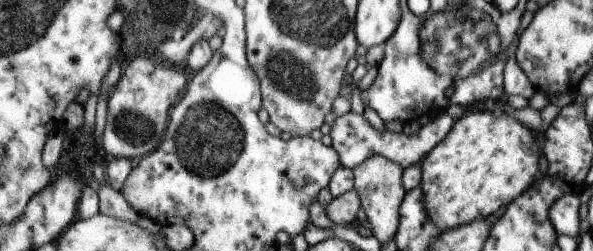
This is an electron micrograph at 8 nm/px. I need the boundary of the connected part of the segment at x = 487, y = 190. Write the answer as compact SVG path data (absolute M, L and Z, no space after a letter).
M466 110L462 116L454 120L448 134L419 162L421 175L417 187L422 192L423 209L429 220L443 231L445 228L451 229L473 220L482 221L490 214L498 215L535 180L538 144L532 132L504 113L499 118L493 118L490 110L480 113Z

